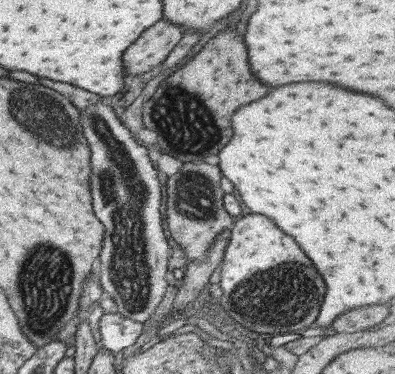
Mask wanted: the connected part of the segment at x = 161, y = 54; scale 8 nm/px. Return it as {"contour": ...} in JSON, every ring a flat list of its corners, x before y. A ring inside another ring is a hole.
{"contour":[[163,19,155,21,141,37,123,53,125,76,139,76,160,65,179,41,183,29]]}

